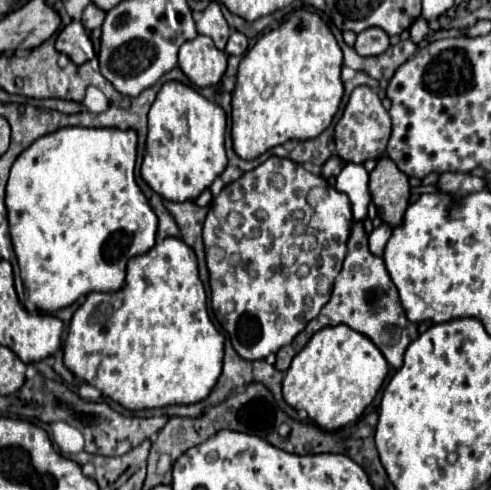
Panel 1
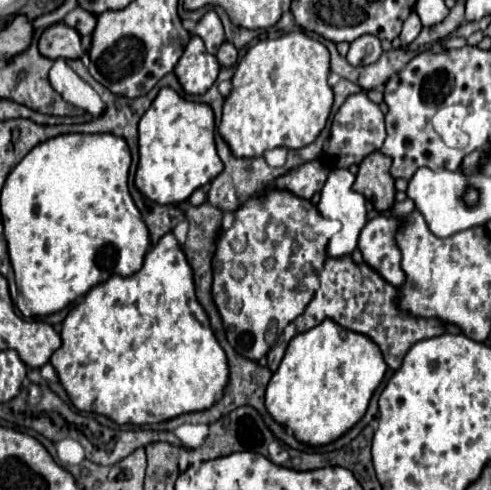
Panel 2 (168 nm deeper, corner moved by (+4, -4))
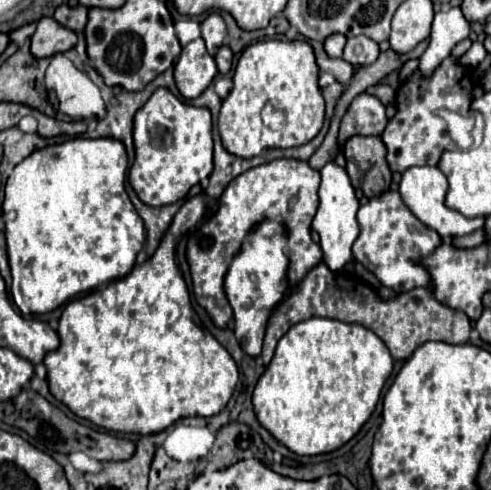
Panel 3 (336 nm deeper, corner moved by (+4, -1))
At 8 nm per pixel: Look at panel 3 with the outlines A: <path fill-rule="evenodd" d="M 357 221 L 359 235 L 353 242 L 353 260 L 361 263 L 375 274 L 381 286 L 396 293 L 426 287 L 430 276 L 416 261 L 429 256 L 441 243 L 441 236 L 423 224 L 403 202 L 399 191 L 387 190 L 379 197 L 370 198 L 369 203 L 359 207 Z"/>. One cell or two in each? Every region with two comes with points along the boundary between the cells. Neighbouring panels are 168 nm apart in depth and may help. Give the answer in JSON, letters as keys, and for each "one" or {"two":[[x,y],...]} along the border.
{"A":"one"}

